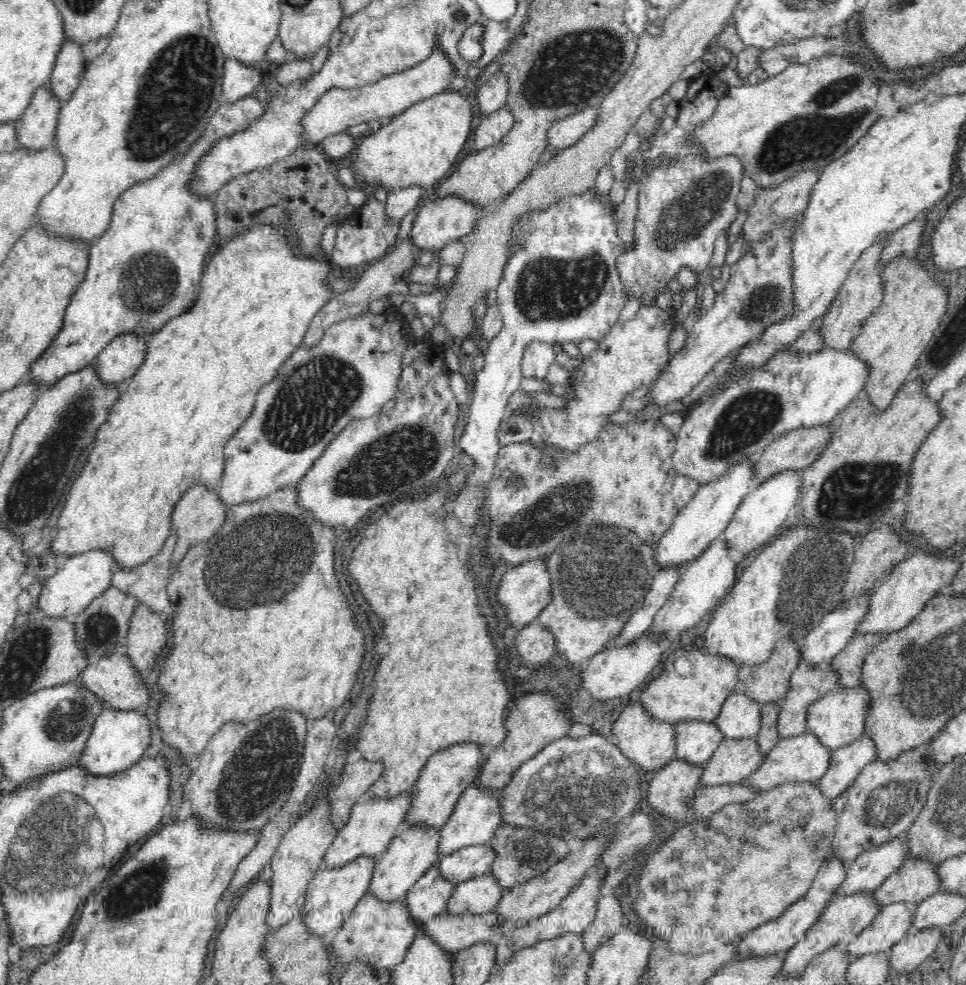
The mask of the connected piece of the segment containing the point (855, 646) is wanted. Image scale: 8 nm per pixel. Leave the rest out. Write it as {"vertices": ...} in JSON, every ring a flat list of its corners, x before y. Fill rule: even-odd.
{"vertices":[[858,634,826,665,837,678,837,687,854,688,859,686,859,676,864,658,875,645,882,641,879,634]]}

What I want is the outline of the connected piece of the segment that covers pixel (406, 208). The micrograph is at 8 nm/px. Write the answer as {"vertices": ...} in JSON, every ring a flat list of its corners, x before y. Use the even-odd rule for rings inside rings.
{"vertices":[[418,186,403,188,388,194,384,205,384,217,386,221,399,226,404,217,415,208,422,199,424,190]]}

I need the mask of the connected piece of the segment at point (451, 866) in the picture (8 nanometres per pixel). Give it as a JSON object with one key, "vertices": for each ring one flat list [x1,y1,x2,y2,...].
{"vertices":[[488,844,464,847,436,862,439,878,449,884,460,884,490,873,495,854]]}

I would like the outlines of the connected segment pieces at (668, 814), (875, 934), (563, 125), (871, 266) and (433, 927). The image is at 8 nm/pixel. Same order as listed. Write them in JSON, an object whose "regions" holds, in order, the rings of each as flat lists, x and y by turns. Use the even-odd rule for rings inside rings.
{"regions":[[[682,760,668,761,654,772,646,788,646,802,652,808,650,815,660,820,686,820,690,816,687,804,699,788,702,764]],[[895,903,880,909,876,918,856,937,843,946,849,960,884,952,911,932,913,910]],[[588,107,552,122,546,133,545,149,548,152,556,152,556,150,565,149,574,144,575,140,590,130,596,115,596,107]],[[884,236,878,245,870,246,860,256,860,258,850,267,846,278,841,284,840,290,836,293,832,305,828,307,828,314,822,318,820,328,817,332,823,340,822,348,834,350,847,350,851,341,858,333,861,324,878,308,883,292,879,287,878,271,880,271,879,256,886,241]],[[494,912,482,915,442,913,422,923,419,935,426,935,445,954,454,955,478,942,486,942,499,932]]]}

